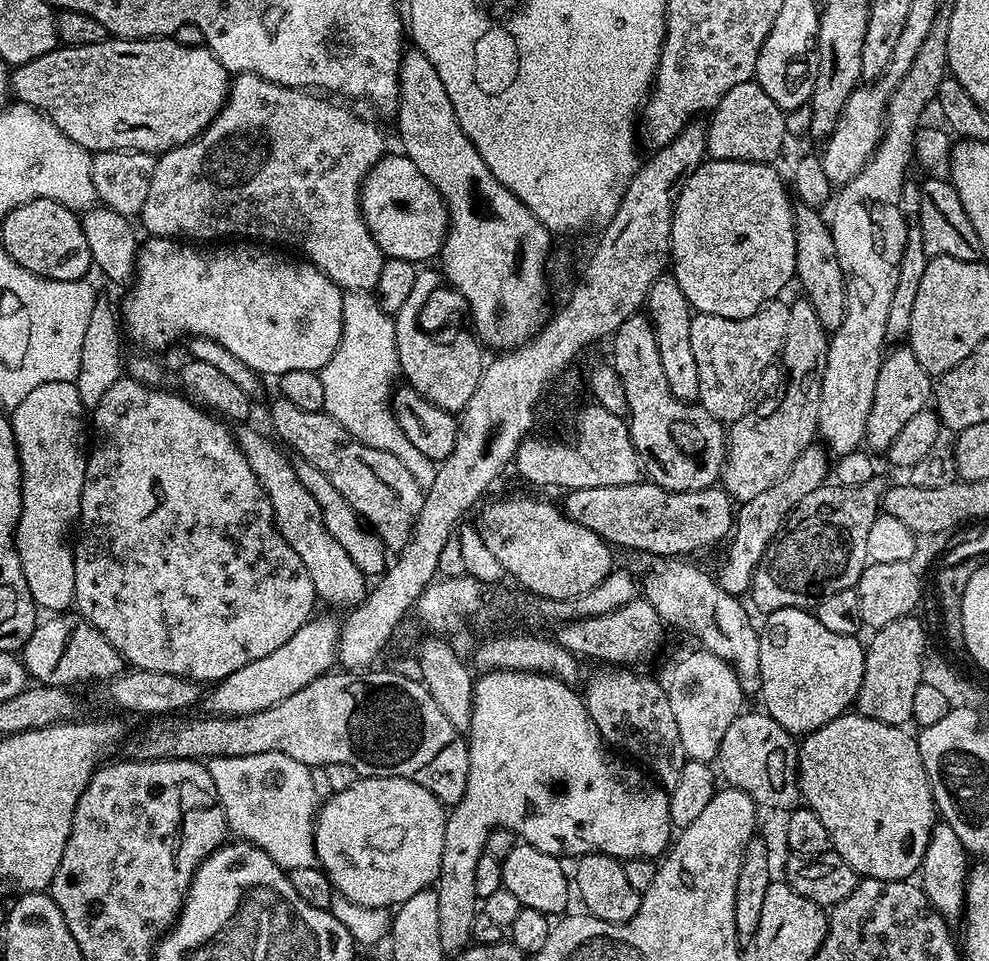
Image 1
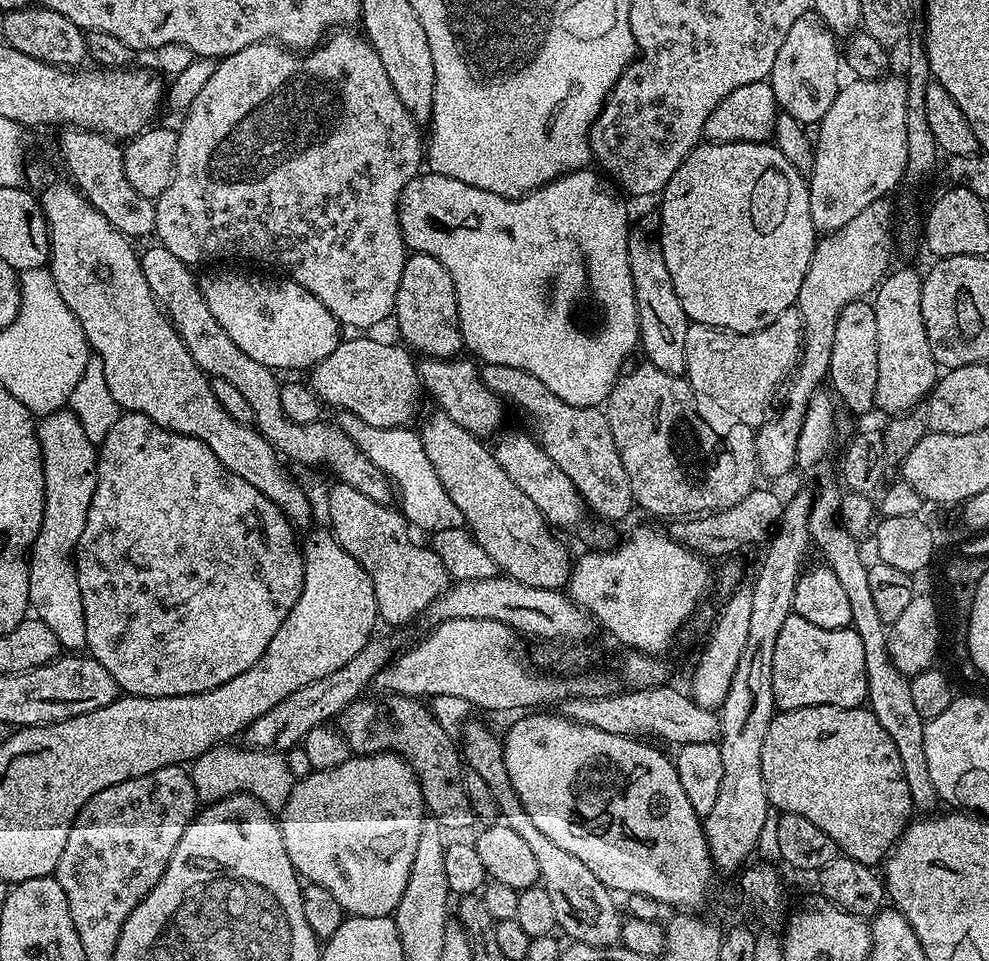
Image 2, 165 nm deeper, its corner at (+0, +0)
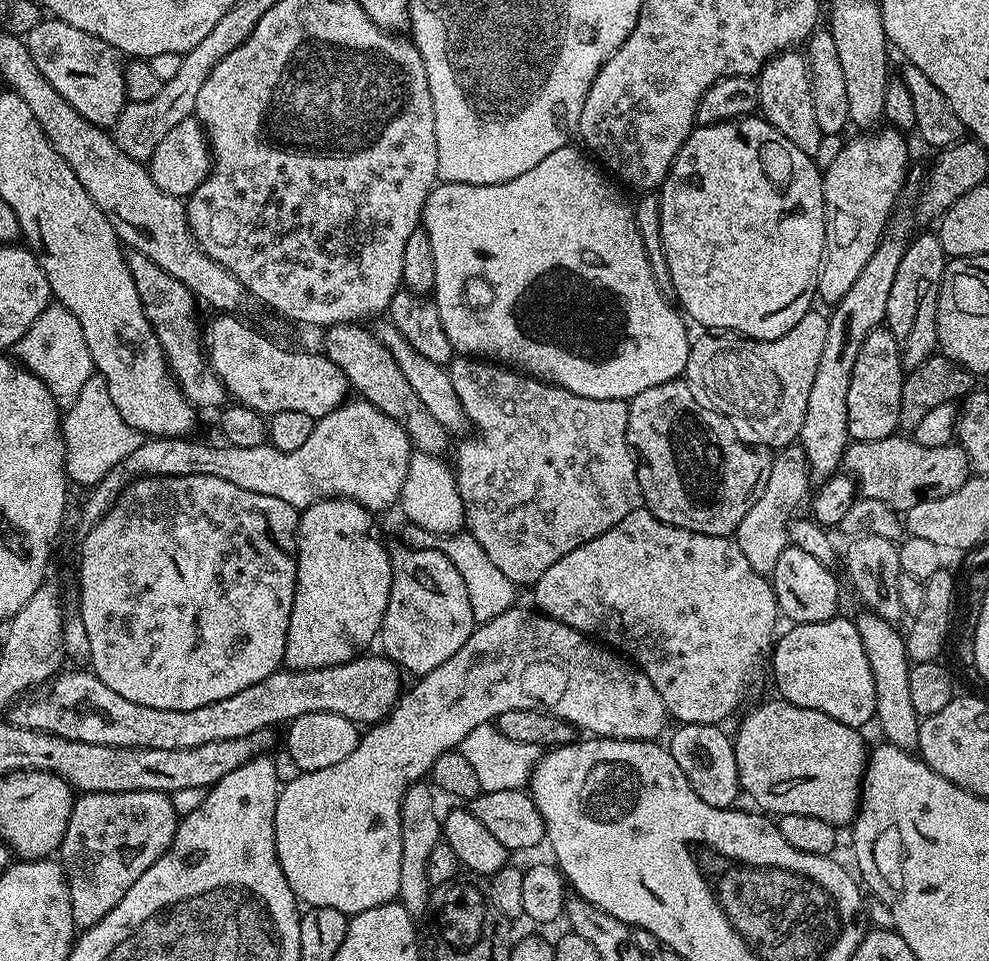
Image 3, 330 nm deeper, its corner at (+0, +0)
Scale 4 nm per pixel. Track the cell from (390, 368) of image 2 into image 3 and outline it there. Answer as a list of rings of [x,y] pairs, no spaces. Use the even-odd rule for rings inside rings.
[[[216,314],[202,328],[202,347],[208,365],[224,384],[224,391],[235,403],[244,404],[261,414],[282,410],[299,410],[319,418],[330,414],[350,396],[346,374],[330,362],[330,358],[316,352],[291,352],[279,348],[268,336],[255,332],[248,324],[236,320],[232,314]]]

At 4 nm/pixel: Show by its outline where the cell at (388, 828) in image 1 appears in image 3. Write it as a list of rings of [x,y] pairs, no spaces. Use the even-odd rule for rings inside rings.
[[[513,606],[507,608],[502,614],[498,614],[492,620],[477,623],[476,629],[466,638],[462,650],[450,654],[442,666],[434,666],[425,676],[415,681],[412,689],[405,691],[396,701],[392,711],[380,721],[371,725],[361,735],[358,746],[348,757],[342,758],[334,766],[326,766],[326,770],[314,770],[313,772],[300,772],[292,781],[285,783],[280,789],[280,797],[274,810],[274,838],[276,839],[276,853],[278,862],[282,866],[282,874],[286,874],[286,882],[290,882],[290,890],[294,890],[297,901],[305,905],[321,908],[330,906],[334,910],[342,910],[349,914],[355,914],[362,910],[370,910],[374,906],[391,904],[400,894],[400,875],[402,874],[402,798],[410,784],[423,781],[431,773],[434,762],[444,752],[459,749],[462,738],[470,734],[470,730],[478,730],[478,726],[495,721],[498,714],[506,714],[506,710],[538,710],[548,712],[552,716],[562,718],[568,724],[574,725],[581,733],[592,738],[605,740],[654,740],[659,741],[665,735],[664,723],[669,723],[670,717],[664,710],[662,698],[658,698],[658,690],[654,690],[654,682],[646,678],[641,668],[637,668],[631,660],[617,654],[611,647],[589,638],[585,633],[574,630],[554,618],[544,615],[539,610],[531,607],[520,608]]]

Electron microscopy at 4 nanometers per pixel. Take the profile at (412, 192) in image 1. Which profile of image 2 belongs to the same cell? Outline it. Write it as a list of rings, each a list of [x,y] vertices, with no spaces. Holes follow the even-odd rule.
[[[428,170],[423,174],[415,176],[415,178],[407,184],[402,190],[400,201],[398,202],[398,218],[400,219],[400,229],[402,230],[402,238],[405,245],[412,252],[421,252],[422,254],[430,254],[430,258],[438,258],[438,262],[442,262],[442,266],[446,266],[446,270],[451,274],[454,282],[454,294],[458,302],[458,322],[462,330],[462,338],[464,339],[464,348],[467,349],[477,361],[484,364],[497,364],[498,366],[510,366],[514,370],[526,370],[526,374],[534,374],[534,378],[538,378],[542,382],[542,386],[546,386],[546,390],[550,390],[550,394],[554,394],[558,398],[562,398],[562,402],[566,402],[570,406],[582,406],[583,408],[595,408],[603,405],[607,401],[608,395],[612,393],[612,388],[616,381],[620,379],[625,371],[628,359],[632,356],[632,351],[637,351],[640,343],[640,323],[638,322],[638,302],[634,298],[634,278],[630,272],[630,254],[628,253],[628,233],[630,231],[630,223],[628,224],[628,208],[604,185],[605,177],[599,171],[581,170],[579,172],[568,172],[564,176],[558,177],[557,180],[551,180],[548,184],[543,184],[541,188],[535,188],[533,192],[529,192],[527,196],[513,198],[510,196],[499,196],[498,194],[490,194],[486,190],[478,190],[478,186],[470,186],[466,182],[458,182],[458,178],[446,178],[442,174]]]

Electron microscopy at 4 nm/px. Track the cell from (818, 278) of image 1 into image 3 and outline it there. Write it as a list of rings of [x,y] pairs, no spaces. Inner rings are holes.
[[[881,326],[866,334],[866,342],[862,342],[862,350],[858,350],[858,359],[854,361],[854,374],[850,374],[850,390],[846,393],[848,435],[853,441],[881,440],[897,435],[905,375],[892,331]]]

